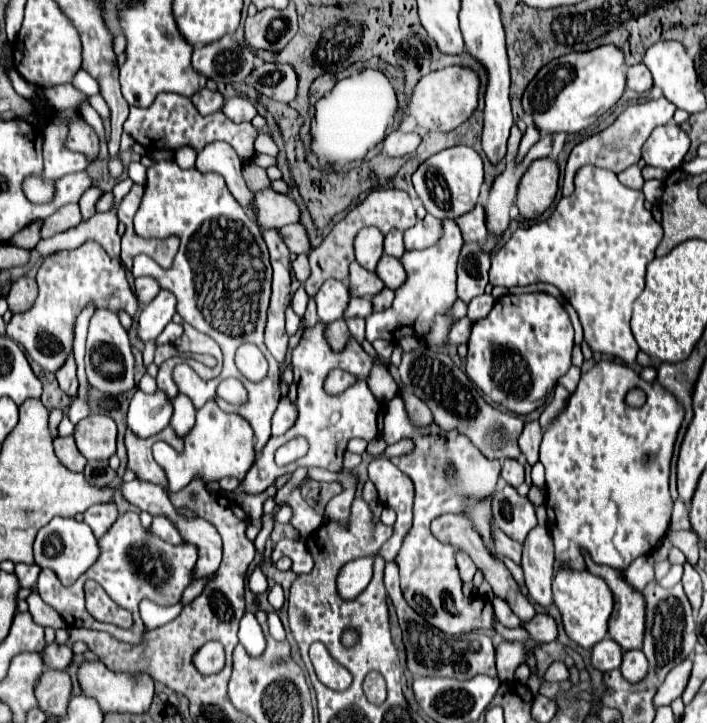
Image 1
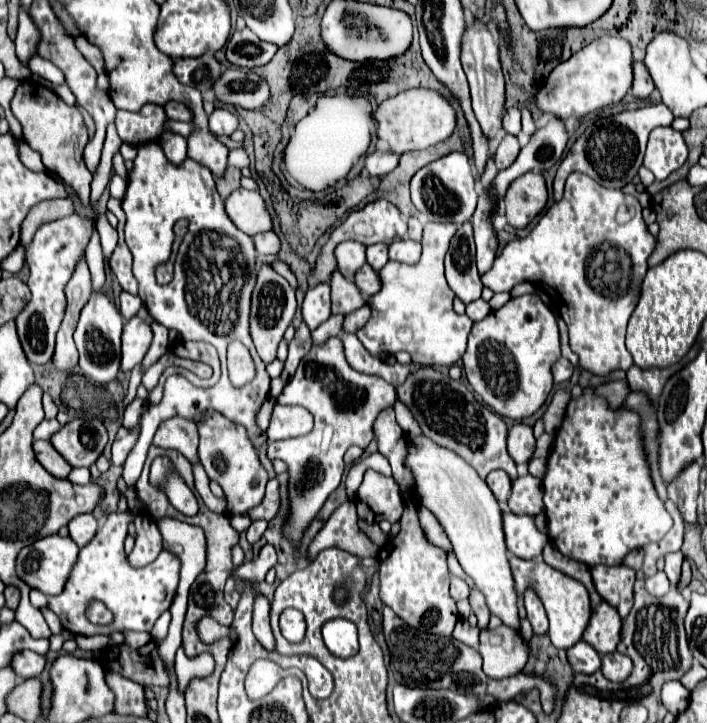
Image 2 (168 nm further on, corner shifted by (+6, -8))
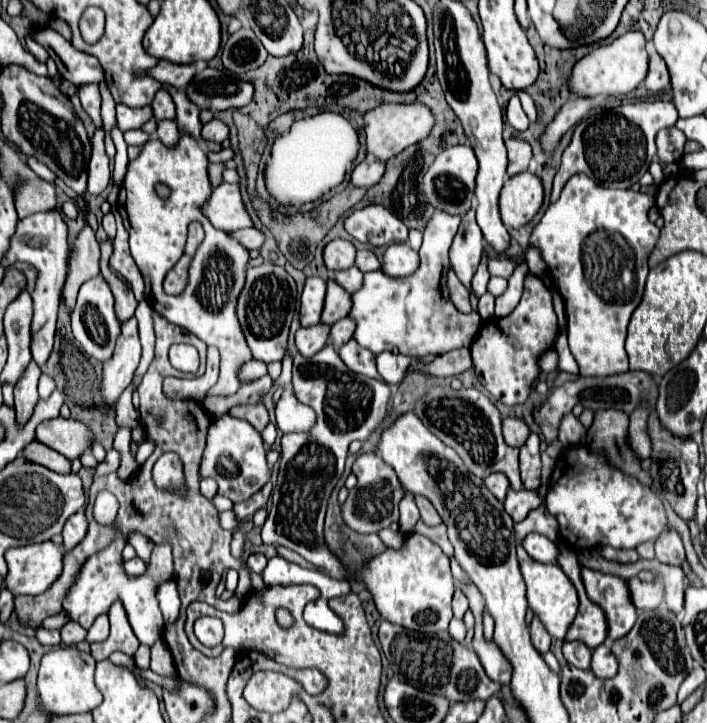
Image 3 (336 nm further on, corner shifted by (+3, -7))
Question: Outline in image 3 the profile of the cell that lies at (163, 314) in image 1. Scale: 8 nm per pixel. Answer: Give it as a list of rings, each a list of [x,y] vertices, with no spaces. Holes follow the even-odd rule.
[[[128,319],[120,325],[120,337],[114,355],[102,363],[102,383],[100,395],[104,399],[104,409],[114,407],[122,391],[130,385],[134,371],[140,361],[140,339],[136,319]]]

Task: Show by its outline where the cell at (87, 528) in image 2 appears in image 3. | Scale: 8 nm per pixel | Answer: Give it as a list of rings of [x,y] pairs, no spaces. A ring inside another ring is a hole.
[[[84,511],[74,513],[74,515],[66,521],[66,525],[64,525],[64,529],[62,529],[62,539],[64,539],[62,545],[64,545],[64,551],[74,549],[74,547],[84,539],[86,527],[88,527],[88,523],[86,523],[86,517],[84,517]]]

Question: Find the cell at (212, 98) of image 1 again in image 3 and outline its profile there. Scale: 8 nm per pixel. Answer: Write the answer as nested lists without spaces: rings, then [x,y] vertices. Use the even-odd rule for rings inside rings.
[[[166,89],[156,91],[150,107],[152,107],[152,113],[158,121],[160,119],[176,119],[176,107],[174,107],[174,101]]]

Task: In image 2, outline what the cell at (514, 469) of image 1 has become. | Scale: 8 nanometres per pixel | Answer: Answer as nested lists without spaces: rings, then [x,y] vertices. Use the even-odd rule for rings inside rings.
[[[493,470],[487,476],[487,484],[489,484],[491,492],[495,494],[495,498],[499,500],[499,506],[503,510],[507,510],[507,496],[511,492],[511,478],[503,470]]]

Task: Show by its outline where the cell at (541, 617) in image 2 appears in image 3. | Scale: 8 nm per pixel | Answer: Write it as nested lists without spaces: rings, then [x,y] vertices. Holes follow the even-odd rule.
[[[534,619],[532,621],[532,625],[530,625],[530,635],[532,635],[532,645],[534,645],[534,649],[540,653],[540,655],[544,655],[548,649],[550,649],[550,635],[546,633],[546,629],[542,627],[542,623],[538,621],[538,619]]]

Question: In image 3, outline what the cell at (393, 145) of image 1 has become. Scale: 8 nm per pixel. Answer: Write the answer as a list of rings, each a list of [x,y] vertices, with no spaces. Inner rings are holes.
[[[362,161],[360,165],[354,167],[350,175],[350,185],[354,187],[364,187],[370,189],[376,185],[384,175],[384,163],[382,161]]]

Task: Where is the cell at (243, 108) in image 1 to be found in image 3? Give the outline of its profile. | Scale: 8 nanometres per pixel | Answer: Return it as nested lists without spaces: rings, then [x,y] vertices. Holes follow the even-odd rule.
[[[212,119],[210,123],[206,123],[202,127],[202,139],[204,141],[222,143],[226,137],[228,137],[228,127],[222,121],[218,121],[218,119]]]

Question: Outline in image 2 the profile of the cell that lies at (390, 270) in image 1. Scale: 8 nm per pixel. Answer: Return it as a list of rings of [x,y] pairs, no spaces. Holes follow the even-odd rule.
[[[365,264],[357,274],[355,274],[355,284],[357,288],[365,294],[365,296],[373,296],[375,292],[379,292],[381,284],[379,284],[379,272],[373,270],[369,264]]]

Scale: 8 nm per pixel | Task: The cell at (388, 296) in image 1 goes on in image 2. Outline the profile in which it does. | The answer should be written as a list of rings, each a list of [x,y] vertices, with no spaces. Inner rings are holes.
[[[365,304],[363,308],[347,314],[345,324],[343,324],[343,330],[345,330],[345,332],[357,332],[363,324],[367,324],[369,316],[371,316],[371,308],[367,308],[367,304]]]

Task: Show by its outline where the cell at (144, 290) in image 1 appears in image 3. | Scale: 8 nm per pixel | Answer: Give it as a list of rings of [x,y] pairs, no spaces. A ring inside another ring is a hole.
[[[107,239],[101,243],[100,251],[100,272],[105,279],[108,279],[108,285],[110,285],[112,293],[114,293],[114,311],[116,311],[120,323],[122,323],[122,321],[128,321],[128,319],[134,315],[138,301],[134,299],[134,293],[132,293],[132,289],[128,287],[128,283],[126,283],[124,279],[116,277],[111,271],[109,258],[113,252],[112,240]]]

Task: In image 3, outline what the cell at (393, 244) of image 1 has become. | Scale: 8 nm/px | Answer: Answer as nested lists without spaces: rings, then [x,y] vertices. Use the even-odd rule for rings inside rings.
[[[362,249],[362,251],[356,253],[356,267],[358,267],[362,273],[378,271],[378,269],[380,269],[380,259],[378,259],[370,249]]]

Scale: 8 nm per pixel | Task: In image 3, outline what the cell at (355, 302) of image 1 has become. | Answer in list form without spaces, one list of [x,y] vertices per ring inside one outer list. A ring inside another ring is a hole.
[[[318,323],[314,327],[300,327],[296,331],[296,347],[298,347],[298,353],[302,357],[310,357],[314,353],[318,353],[326,343],[328,343],[328,333],[330,333],[330,327]]]

